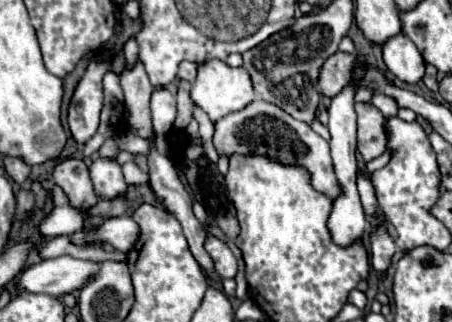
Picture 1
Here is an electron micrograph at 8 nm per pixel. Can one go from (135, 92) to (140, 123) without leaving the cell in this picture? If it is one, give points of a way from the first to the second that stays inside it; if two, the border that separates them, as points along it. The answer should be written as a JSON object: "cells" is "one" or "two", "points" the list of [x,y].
{"cells":"one","points":[[137,107]]}

